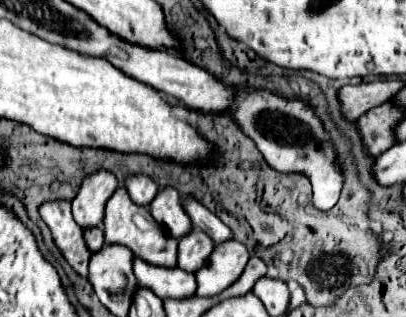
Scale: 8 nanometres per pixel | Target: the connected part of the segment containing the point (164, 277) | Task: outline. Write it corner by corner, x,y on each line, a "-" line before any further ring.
135,258
133,272
141,286
149,288
161,300
183,300
195,296
195,276
181,268
159,268

